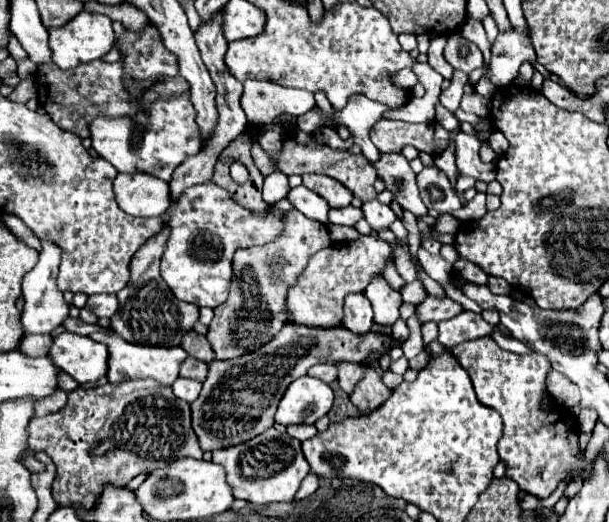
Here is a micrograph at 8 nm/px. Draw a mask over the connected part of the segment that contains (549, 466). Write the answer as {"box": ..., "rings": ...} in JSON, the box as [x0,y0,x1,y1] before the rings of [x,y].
{"box":[453,338,591,498],"rings":[[[479,338],[457,344],[453,356],[469,372],[475,394],[481,404],[495,408],[503,418],[503,438],[499,440],[499,456],[507,464],[507,478],[515,480],[525,492],[547,498],[567,476],[587,476],[591,462],[579,458],[577,428],[567,408],[555,406],[549,414],[539,412],[545,376],[551,368],[543,354],[513,354],[501,350],[493,338]]]}

